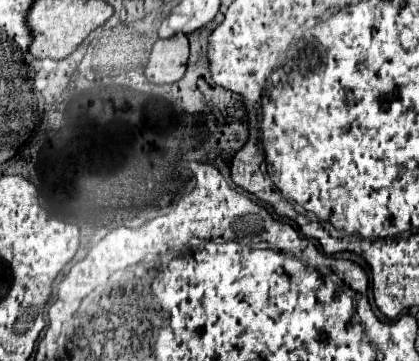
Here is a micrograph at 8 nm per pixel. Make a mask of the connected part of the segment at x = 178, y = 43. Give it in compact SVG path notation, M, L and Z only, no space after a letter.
M176 33L170 39L158 39L152 47L146 79L156 85L176 83L186 73L188 61L188 37L184 33Z

